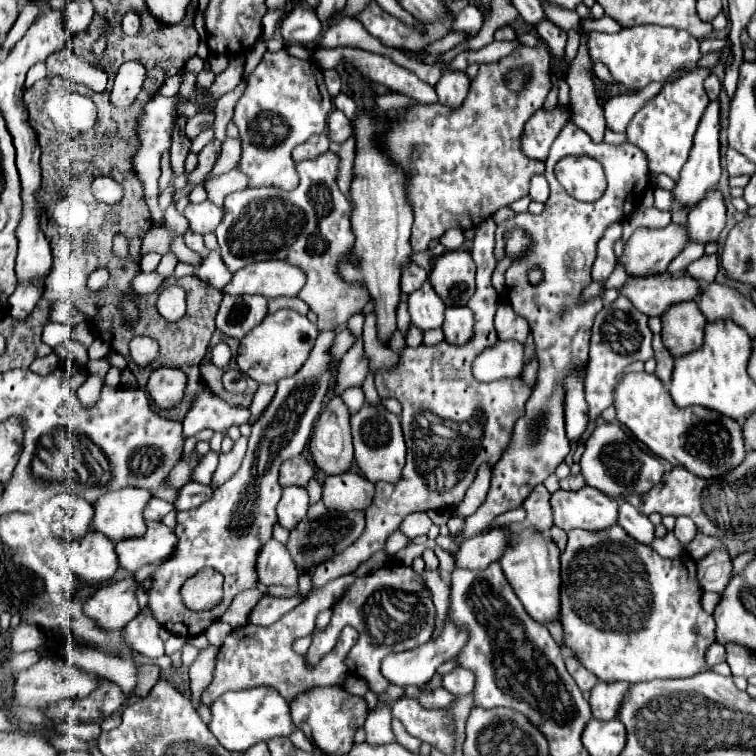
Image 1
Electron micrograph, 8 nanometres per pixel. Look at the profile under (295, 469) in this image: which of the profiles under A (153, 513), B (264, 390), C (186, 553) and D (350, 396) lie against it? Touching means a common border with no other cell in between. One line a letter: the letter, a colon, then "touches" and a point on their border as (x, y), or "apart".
A: apart
B: apart
C: touches (281, 464)
D: apart

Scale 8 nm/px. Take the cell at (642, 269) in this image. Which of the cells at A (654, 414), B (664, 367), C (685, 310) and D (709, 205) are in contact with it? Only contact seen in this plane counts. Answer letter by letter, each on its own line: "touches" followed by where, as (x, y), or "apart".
A: apart
B: apart
C: apart
D: touches (686, 233)

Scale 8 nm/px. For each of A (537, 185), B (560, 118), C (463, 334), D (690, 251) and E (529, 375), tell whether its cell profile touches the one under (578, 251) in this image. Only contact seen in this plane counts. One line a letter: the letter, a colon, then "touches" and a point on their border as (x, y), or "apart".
A: touches (548, 186)
B: touches (555, 138)
C: apart
D: apart
E: touches (537, 370)

